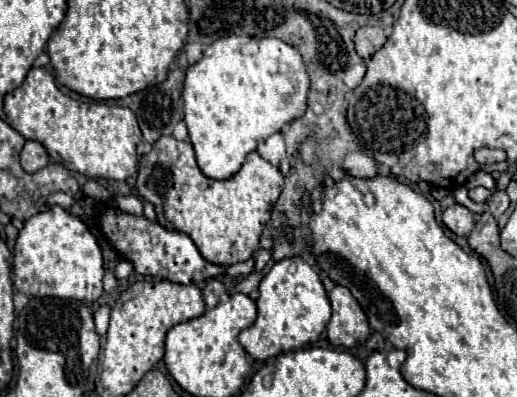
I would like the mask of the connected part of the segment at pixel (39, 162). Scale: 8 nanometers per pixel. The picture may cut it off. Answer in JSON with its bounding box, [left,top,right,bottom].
[20,140,48,172]

